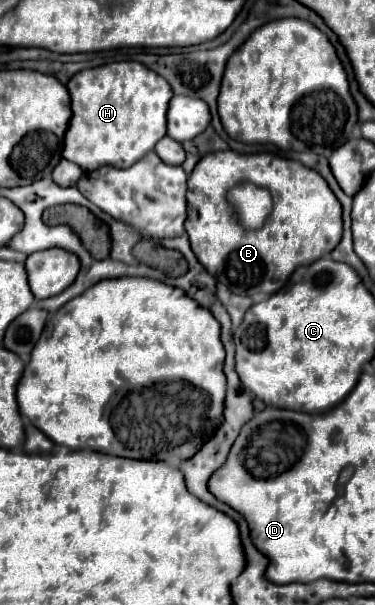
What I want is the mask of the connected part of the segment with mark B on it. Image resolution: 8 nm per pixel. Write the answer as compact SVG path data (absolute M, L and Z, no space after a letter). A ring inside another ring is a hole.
M231 149L203 155L187 181L185 231L199 263L237 295L273 295L287 283L295 267L329 255L341 239L341 203L327 181L299 161L275 153L241 155ZM241 181L267 187L275 207L261 229L247 231L231 219L227 191Z

